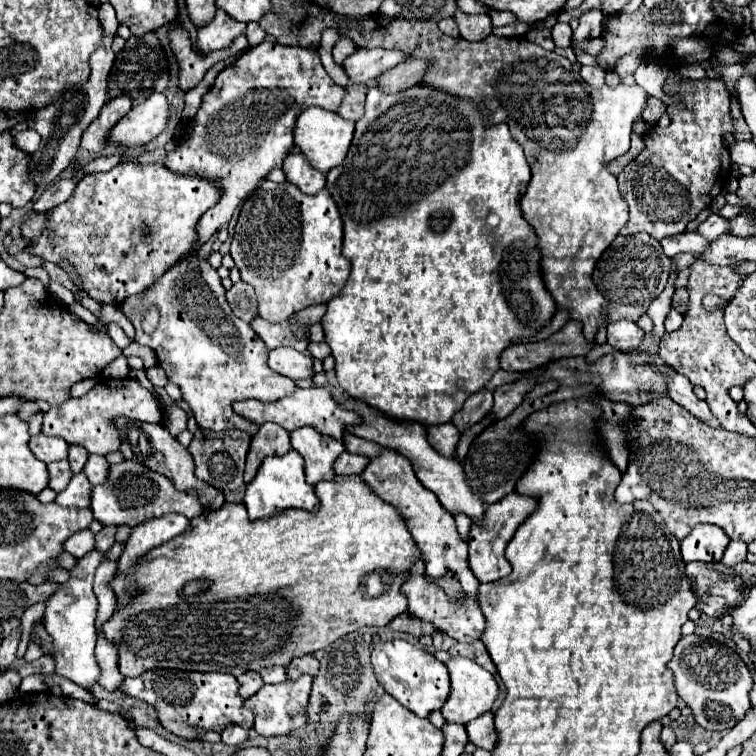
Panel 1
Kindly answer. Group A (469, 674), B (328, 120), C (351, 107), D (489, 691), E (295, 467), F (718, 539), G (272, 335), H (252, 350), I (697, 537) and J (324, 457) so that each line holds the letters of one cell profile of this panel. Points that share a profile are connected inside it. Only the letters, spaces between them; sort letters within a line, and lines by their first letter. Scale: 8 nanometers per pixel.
A D
B
C
E
F I
G
H
J

